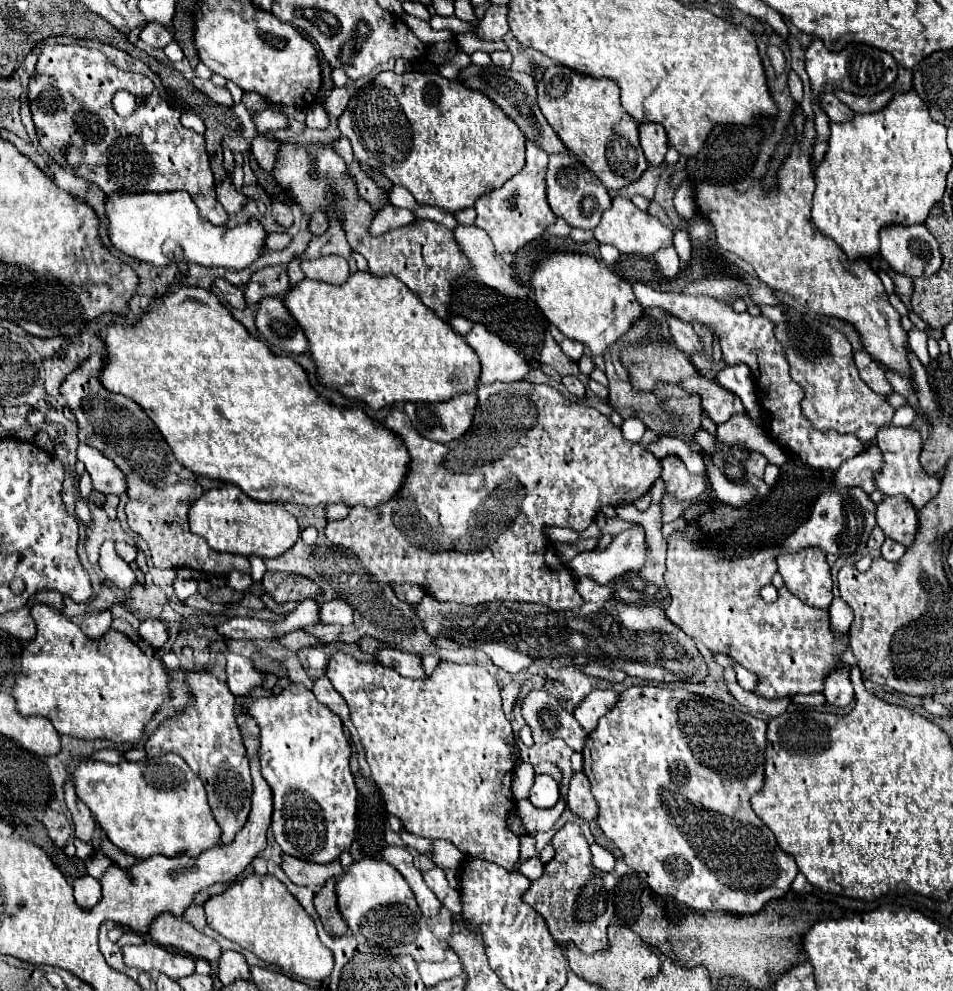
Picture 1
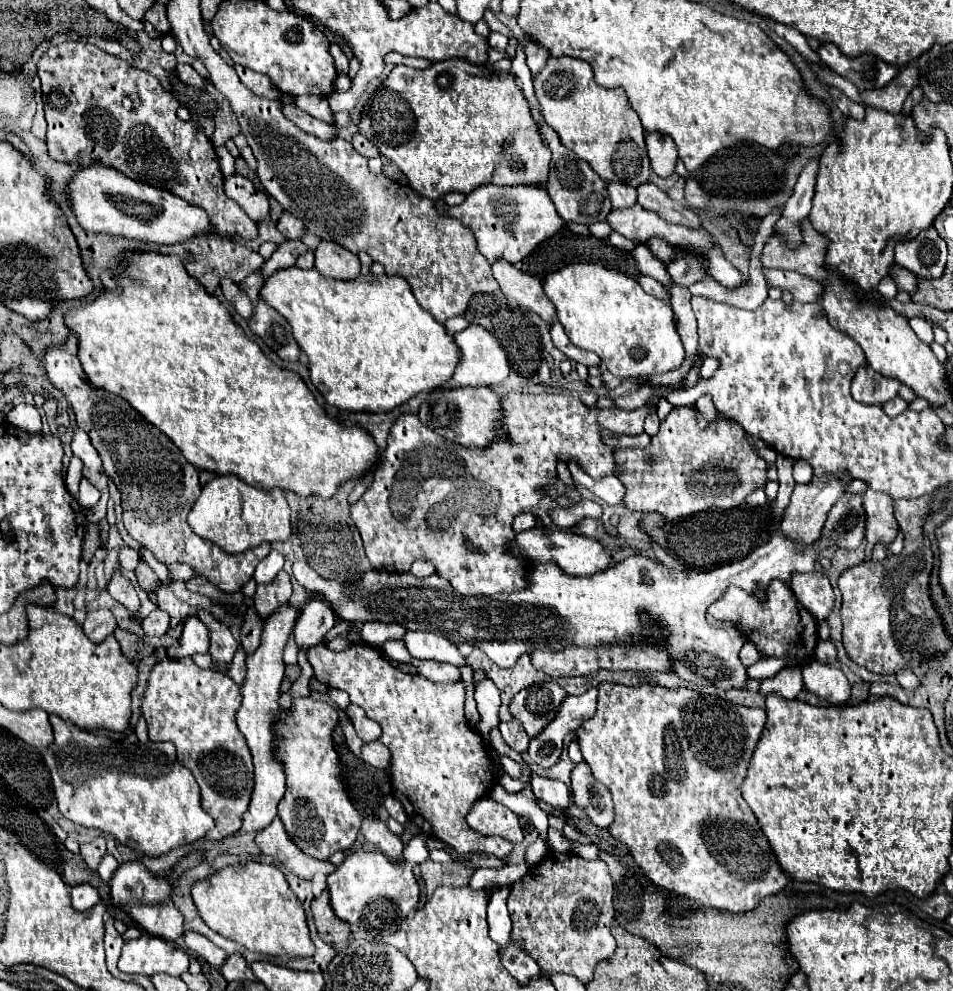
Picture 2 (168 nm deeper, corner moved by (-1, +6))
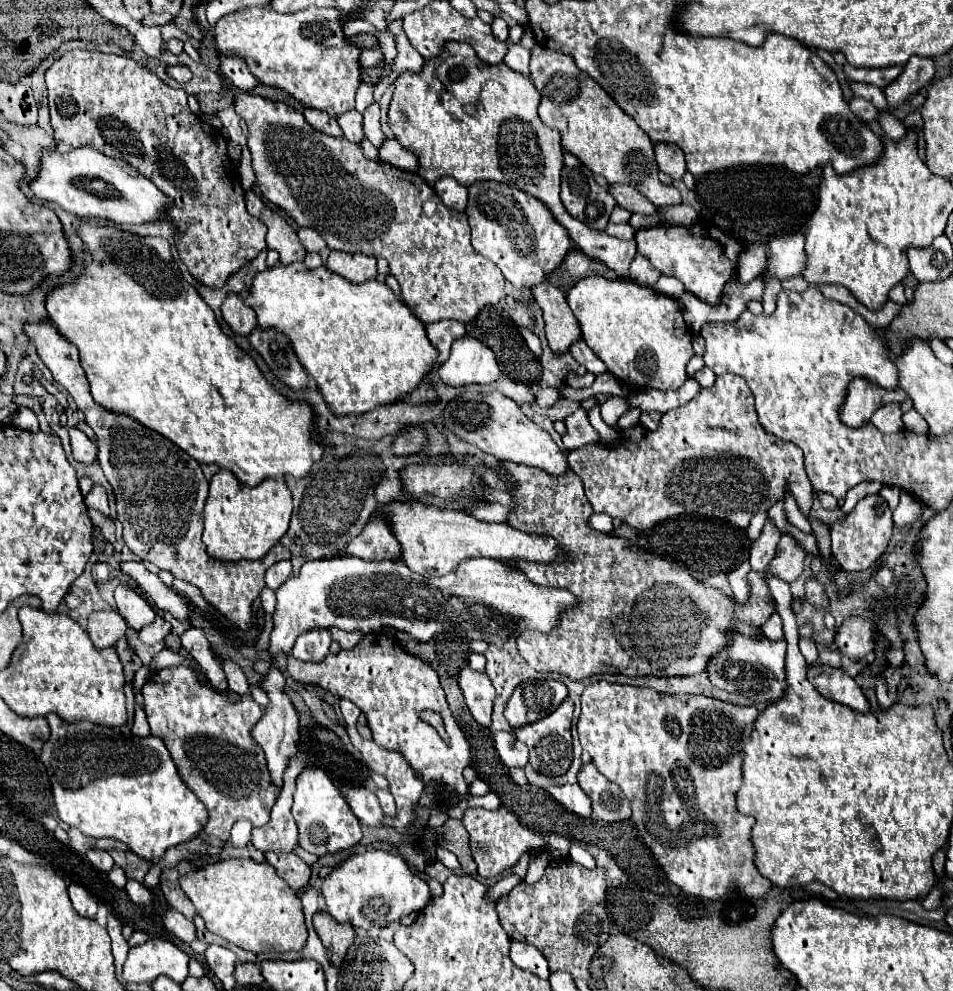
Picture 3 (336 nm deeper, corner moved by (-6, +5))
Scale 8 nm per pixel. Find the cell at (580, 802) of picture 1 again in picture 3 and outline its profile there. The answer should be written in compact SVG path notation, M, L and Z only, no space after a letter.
M583 764L579 770L579 786L593 802L593 814L603 822L621 822L631 816L629 800L621 788L607 780L593 764Z

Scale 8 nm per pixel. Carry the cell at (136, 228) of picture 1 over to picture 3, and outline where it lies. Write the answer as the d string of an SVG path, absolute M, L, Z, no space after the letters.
M79 148L67 154L43 154L41 172L31 182L31 190L37 198L59 204L77 218L103 218L131 226L159 222L161 218L167 218L167 210L175 206L167 194L125 160L109 158L95 148Z

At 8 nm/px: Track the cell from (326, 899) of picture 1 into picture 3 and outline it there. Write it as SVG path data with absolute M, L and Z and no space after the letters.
M317 912L313 916L313 926L323 946L331 952L331 962L339 966L347 954L347 948L353 944L355 928L351 924L339 924L333 916L329 916L329 912Z

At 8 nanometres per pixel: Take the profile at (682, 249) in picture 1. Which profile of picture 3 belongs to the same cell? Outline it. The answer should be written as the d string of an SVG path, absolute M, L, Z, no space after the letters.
M589 276L567 290L567 304L579 320L585 344L621 382L661 392L683 386L687 380L685 366L693 358L693 346L691 332L675 298L653 288L637 286L631 280Z

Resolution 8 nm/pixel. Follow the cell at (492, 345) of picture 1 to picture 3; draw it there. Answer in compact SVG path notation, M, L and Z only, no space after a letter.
M463 336L453 342L451 356L437 370L439 378L449 386L491 384L503 372L497 364L495 352L473 336Z

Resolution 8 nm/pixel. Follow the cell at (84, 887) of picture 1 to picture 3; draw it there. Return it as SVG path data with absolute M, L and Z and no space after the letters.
M71 884L69 886L69 898L73 902L73 908L85 916L85 918L95 918L97 914L97 900L95 896L91 896L83 886L79 884Z

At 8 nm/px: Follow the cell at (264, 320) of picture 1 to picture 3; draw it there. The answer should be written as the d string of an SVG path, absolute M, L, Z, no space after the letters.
M255 328L249 334L249 342L265 358L265 362L269 364L269 368L275 372L279 380L283 380L287 386L293 386L293 388L307 386L309 382L307 372L301 366L293 350L293 344L283 332L275 328L267 328L267 330Z

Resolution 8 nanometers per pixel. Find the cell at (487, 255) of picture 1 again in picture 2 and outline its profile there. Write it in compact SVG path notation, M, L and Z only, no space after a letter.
M502 259L492 265L492 273L498 279L500 291L504 295L512 297L516 303L538 313L548 325L556 323L558 315L554 315L554 305L550 305L550 299L546 299L540 279L536 279L528 273L522 273L520 269L516 269L514 265L510 265Z

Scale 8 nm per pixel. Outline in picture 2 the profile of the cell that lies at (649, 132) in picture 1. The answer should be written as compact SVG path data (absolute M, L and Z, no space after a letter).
M646 133L646 147L652 171L666 179L674 173L674 165L678 161L678 149L676 143L662 133Z

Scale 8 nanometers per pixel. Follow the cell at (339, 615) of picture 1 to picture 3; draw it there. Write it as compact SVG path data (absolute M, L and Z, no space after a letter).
M327 628L309 630L295 640L293 656L305 662L319 662L323 660L323 656L327 656L329 644L331 644L331 634Z

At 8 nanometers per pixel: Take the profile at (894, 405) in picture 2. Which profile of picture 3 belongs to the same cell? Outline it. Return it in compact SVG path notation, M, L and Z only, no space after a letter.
M887 404L879 408L871 417L872 424L885 434L893 434L903 430L903 422L901 422L901 406L899 404Z

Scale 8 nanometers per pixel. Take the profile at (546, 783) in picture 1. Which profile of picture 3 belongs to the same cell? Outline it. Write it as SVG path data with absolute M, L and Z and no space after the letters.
M565 784L565 786L549 786L547 792L561 802L567 810L579 814L579 816L589 816L591 814L591 800L587 794L577 786L577 784Z

